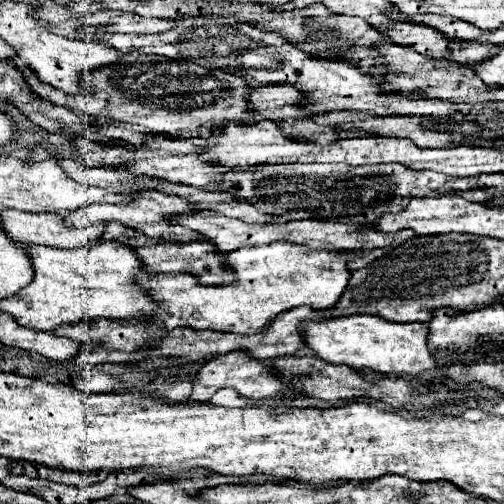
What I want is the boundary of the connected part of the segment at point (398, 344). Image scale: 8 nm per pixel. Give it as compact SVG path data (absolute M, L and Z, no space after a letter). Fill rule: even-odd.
M346 315L314 323L302 323L300 335L316 357L330 363L344 363L354 369L370 369L384 375L414 377L436 367L428 349L426 323L392 323L374 315Z

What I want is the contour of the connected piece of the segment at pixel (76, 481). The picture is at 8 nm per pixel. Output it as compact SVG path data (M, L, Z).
M40 465L38 473L42 479L54 481L54 483L66 483L66 485L78 485L78 487L96 483L96 473L88 473L88 471L58 471L58 469Z

